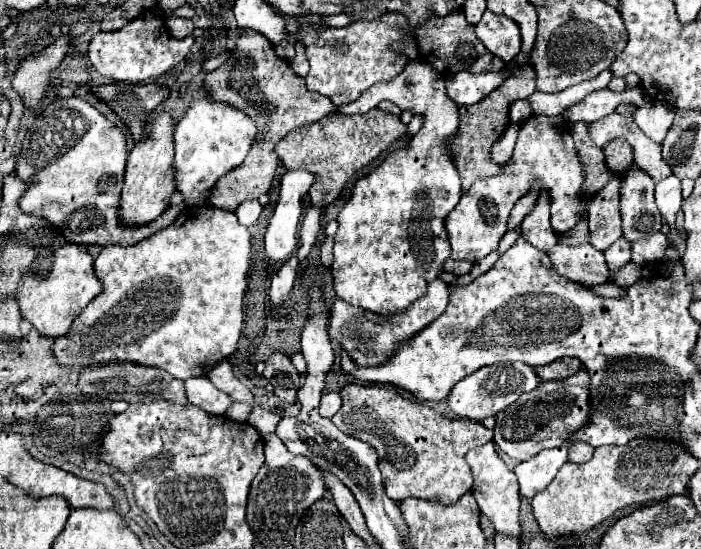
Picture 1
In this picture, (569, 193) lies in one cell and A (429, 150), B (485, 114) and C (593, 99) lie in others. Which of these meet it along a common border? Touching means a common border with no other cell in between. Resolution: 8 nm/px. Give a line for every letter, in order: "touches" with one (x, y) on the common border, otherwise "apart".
A: touches (445, 226)
B: touches (486, 178)
C: touches (565, 119)

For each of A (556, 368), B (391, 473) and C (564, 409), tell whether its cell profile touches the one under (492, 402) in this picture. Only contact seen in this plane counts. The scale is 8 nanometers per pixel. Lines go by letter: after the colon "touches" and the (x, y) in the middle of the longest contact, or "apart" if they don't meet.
A: touches (535, 374)
B: touches (464, 418)
C: touches (518, 397)

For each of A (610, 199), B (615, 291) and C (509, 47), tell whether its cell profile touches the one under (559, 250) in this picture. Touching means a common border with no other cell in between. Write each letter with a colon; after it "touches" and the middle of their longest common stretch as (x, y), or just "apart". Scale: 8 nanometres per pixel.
A: touches (596, 247)
B: touches (599, 284)
C: apart

